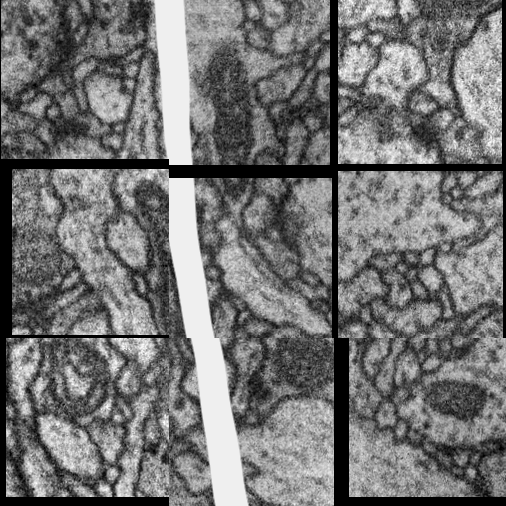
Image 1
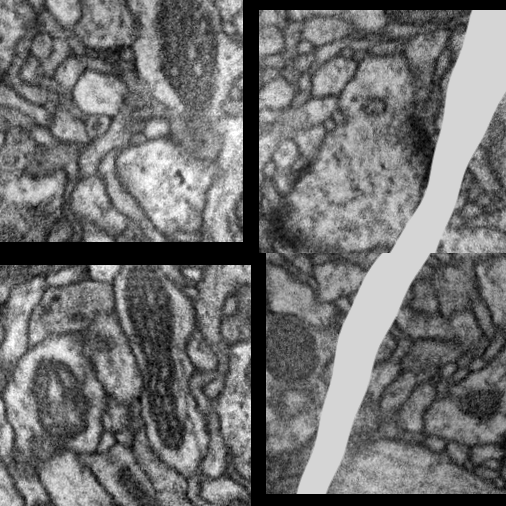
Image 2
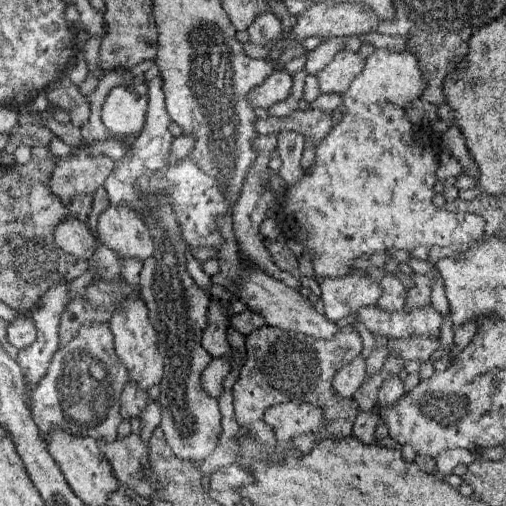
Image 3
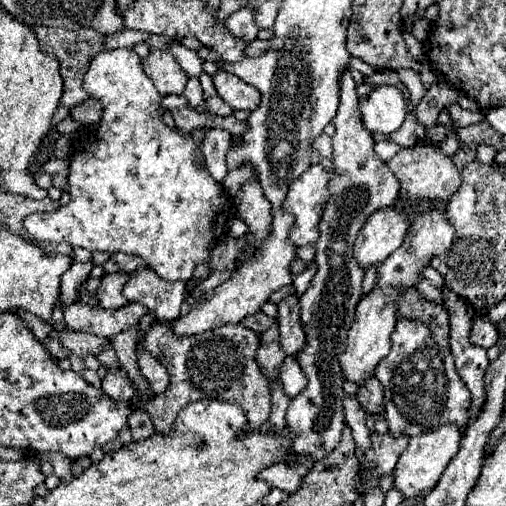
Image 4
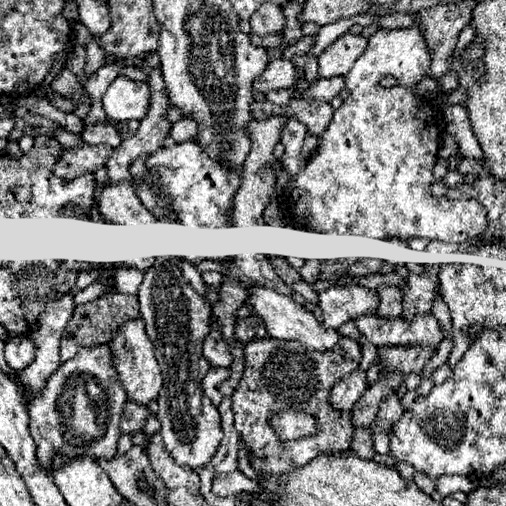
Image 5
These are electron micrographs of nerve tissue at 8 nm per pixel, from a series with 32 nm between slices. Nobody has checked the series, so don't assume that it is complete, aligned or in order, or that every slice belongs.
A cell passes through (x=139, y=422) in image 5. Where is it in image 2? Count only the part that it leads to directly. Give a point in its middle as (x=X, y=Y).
(x=116, y=418)

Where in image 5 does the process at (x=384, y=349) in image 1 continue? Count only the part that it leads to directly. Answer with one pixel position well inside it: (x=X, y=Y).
(x=342, y=397)

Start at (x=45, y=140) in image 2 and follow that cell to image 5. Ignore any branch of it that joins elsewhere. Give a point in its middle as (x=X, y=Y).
(x=68, y=140)

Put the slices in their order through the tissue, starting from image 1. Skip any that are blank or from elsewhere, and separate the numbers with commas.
1, 4, 3, 5, 2

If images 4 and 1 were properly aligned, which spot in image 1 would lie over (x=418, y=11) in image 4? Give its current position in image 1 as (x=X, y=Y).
(x=74, y=3)

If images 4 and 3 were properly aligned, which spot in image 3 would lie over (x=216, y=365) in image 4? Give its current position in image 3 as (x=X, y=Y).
(x=289, y=365)

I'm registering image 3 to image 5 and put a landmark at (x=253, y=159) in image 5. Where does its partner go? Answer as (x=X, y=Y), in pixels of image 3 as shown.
(x=252, y=173)

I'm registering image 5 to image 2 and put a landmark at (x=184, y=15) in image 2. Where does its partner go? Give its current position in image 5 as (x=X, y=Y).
(x=206, y=16)

